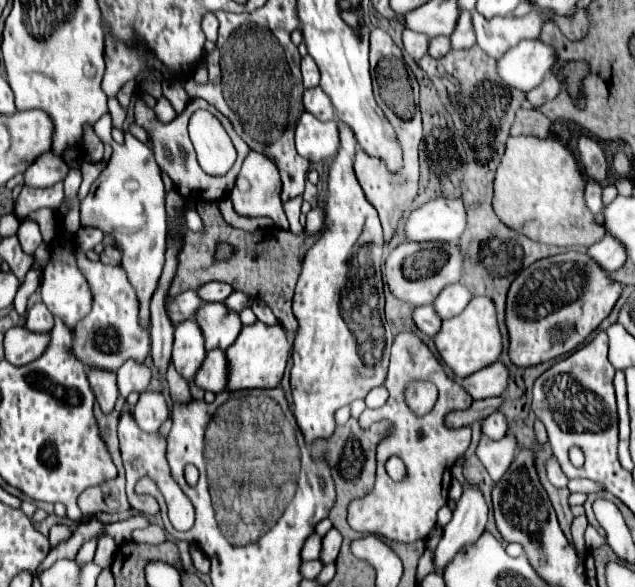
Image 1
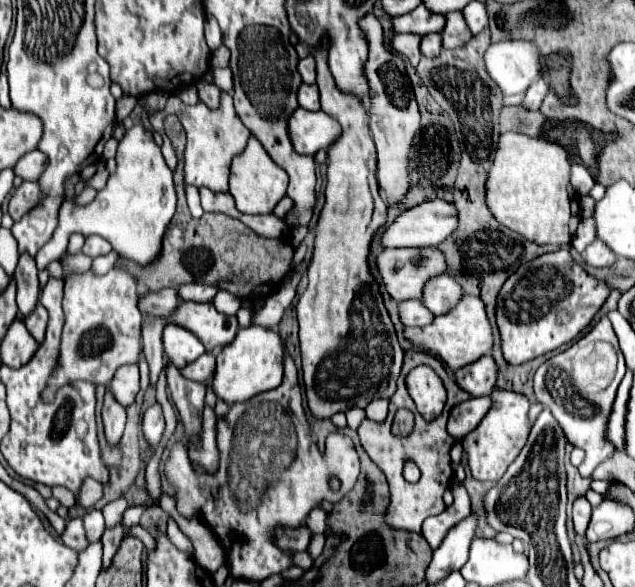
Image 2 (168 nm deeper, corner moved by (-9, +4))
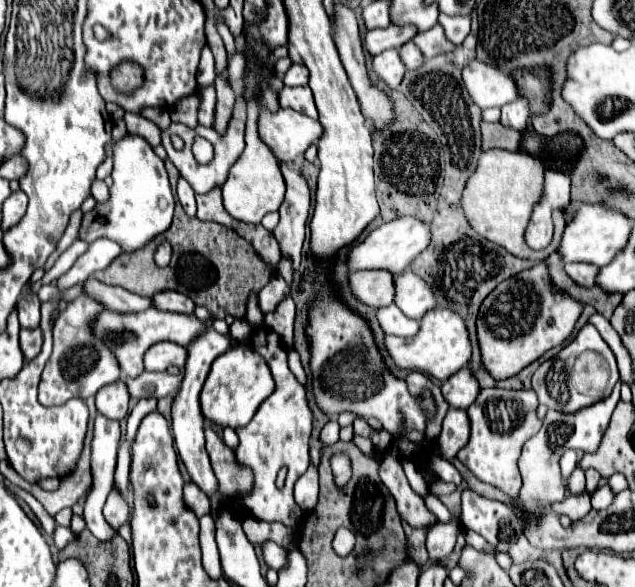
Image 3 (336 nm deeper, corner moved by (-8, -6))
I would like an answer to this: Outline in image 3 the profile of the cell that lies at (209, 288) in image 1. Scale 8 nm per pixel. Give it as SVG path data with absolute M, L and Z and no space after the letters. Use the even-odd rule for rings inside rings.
M161 292L161 294L155 294L153 296L153 302L157 302L157 308L161 310L167 310L167 312L183 312L183 314L189 314L195 310L195 302L181 294L181 292Z

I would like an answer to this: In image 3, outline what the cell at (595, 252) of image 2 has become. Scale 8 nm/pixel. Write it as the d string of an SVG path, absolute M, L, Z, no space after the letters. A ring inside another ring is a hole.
M571 262L571 264L565 264L565 272L577 284L589 288L589 286L595 286L595 278L599 274L599 268L595 264L587 264L587 262Z

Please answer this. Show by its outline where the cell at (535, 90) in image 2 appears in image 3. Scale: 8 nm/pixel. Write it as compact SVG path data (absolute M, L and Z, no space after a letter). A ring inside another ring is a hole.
M519 98L517 102L501 108L501 124L503 126L523 130L527 126L529 118L531 118L531 110L529 110L529 100L527 98Z

